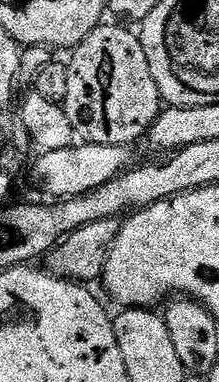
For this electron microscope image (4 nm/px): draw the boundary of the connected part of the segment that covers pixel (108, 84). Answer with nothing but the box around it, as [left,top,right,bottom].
[62,23,162,146]

